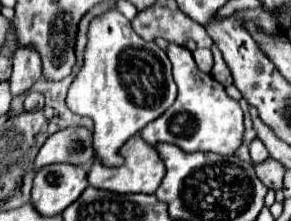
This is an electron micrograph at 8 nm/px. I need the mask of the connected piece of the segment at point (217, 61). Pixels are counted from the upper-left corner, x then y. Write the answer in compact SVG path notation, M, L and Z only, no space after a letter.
M216 45L212 47L212 53L214 53L214 69L212 69L212 75L214 75L214 77L216 77L224 87L232 85L230 69L228 69L228 65L224 63L224 59L222 59L222 55L220 55L220 51L218 51Z

